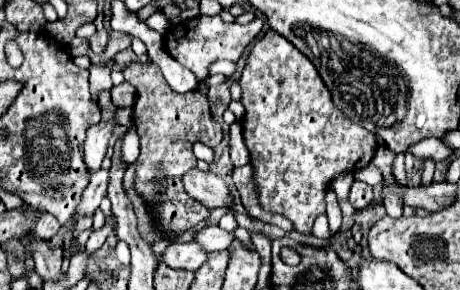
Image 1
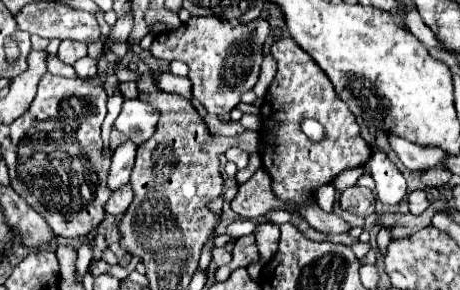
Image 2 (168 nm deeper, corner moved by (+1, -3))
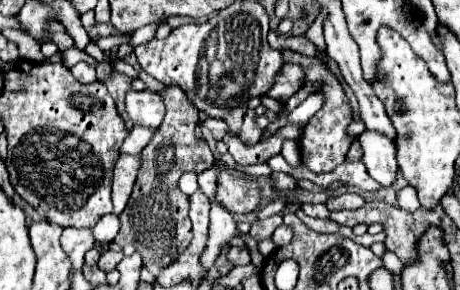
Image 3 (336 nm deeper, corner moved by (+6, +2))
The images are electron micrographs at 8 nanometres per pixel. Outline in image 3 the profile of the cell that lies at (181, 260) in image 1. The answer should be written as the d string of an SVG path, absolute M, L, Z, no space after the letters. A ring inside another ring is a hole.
M230 246L230 248L228 248L226 258L228 258L232 264L248 264L248 262L250 262L250 254L248 254L248 250L244 250L244 248L236 248L236 246Z

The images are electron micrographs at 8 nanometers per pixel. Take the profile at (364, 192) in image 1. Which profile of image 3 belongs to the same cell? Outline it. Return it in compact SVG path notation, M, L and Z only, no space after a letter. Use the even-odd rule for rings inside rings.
M352 192L334 196L326 202L328 210L354 210L354 208L362 208L364 204L366 204L366 200L360 194L352 194Z

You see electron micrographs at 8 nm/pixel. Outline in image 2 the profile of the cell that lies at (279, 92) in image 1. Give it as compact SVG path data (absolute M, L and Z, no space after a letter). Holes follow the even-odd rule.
M291 37L279 39L271 47L271 55L277 59L279 69L277 69L275 81L267 89L269 101L263 107L269 113L265 113L265 131L263 131L263 141L259 145L261 163L267 169L267 173L273 177L273 189L281 201L303 203L313 197L313 191L317 187L331 183L341 171L365 165L367 159L371 157L371 145L359 135L359 125L355 121L355 115L351 115L349 107L339 99L339 95L335 95L335 87L331 87L331 81L327 79L327 75L323 75L319 67L315 67L315 61ZM305 117L315 117L325 127L325 137L321 141L311 141L309 137L305 137L305 133L301 131L301 121ZM275 121L281 121L281 127L277 131L271 131Z

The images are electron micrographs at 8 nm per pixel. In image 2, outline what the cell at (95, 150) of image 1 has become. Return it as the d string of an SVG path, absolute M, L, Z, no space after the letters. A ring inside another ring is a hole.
M127 99L115 119L115 129L141 145L155 133L155 123L159 123L159 111L155 107L141 99Z

